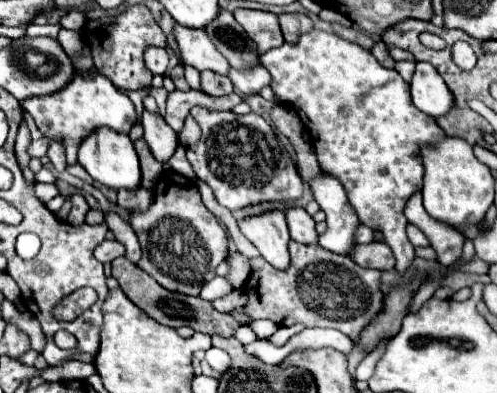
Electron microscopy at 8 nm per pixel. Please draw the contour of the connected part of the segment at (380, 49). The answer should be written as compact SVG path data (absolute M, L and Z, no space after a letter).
M377 41L377 43L375 43L375 47L371 49L371 53L375 55L375 59L377 59L383 67L387 67L387 69L395 67L395 61L389 57L389 53L387 53L387 45L385 45L383 41Z

